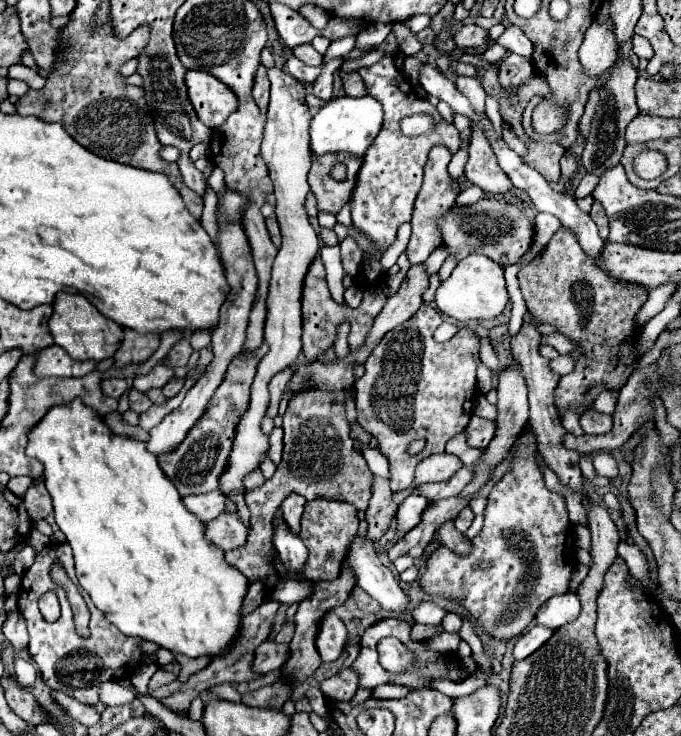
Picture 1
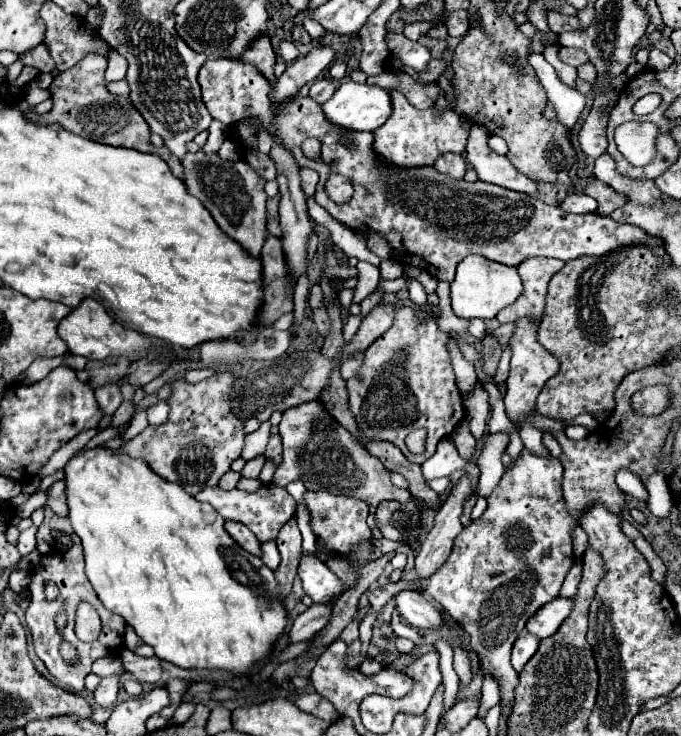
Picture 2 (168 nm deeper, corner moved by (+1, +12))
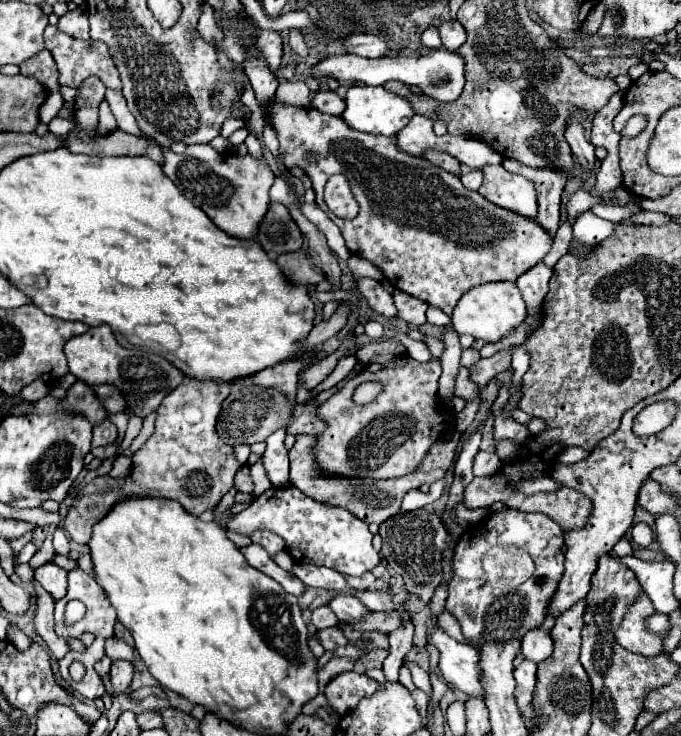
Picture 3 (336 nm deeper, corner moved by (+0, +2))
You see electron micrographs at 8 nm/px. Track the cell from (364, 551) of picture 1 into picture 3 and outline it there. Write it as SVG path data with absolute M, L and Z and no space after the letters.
M437 624L429 628L429 640L439 648L439 654L441 654L439 670L443 680L467 696L483 698L485 696L485 690L481 684L483 672L479 668L477 648L453 640L443 630L439 630Z

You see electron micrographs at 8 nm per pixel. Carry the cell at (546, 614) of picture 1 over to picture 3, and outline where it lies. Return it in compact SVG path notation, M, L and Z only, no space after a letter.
M529 630L521 642L521 656L525 660L531 660L535 664L543 662L545 658L549 658L549 654L553 652L553 640L547 632L543 630Z

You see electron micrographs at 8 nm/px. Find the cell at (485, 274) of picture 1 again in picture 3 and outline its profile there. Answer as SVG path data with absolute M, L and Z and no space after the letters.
M491 282L471 288L459 300L451 324L459 334L471 334L473 338L481 338L485 342L499 342L501 338L509 336L527 316L525 302L515 282Z

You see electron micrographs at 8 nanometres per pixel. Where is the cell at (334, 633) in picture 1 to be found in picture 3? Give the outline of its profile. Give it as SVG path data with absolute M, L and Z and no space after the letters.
M345 672L329 682L325 696L339 714L345 714L345 712L353 710L361 698L371 696L377 690L379 690L379 684L371 678L367 678L365 674Z

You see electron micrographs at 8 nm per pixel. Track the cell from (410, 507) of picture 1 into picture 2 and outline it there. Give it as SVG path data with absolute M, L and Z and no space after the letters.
M444 438L444 440L440 440L440 444L438 444L434 456L430 456L430 458L422 464L422 474L424 474L424 478L430 482L430 480L434 480L434 478L438 478L438 476L450 476L450 474L454 474L454 472L460 470L460 468L466 469L466 473L470 476L472 482L473 493L476 494L480 475L478 466L475 463L469 464L464 462L464 460L460 458L460 454L458 454L458 450L456 450L452 438Z

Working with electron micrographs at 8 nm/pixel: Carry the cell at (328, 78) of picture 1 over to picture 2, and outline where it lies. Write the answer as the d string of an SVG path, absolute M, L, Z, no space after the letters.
M320 78L320 80L316 80L312 86L310 86L310 98L312 100L316 100L318 104L324 104L332 94L334 94L334 84L332 84L332 80L328 80L328 78Z

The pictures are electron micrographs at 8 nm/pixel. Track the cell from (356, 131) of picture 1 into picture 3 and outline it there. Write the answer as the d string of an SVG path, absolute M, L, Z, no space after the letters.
M365 84L351 86L345 102L347 102L347 108L343 112L343 120L351 128L355 128L359 132L367 132L367 134L395 136L415 116L415 110L407 98L403 98L383 86L365 86Z

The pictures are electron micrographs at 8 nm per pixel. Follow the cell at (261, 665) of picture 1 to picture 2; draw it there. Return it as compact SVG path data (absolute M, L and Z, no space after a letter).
M312 604L306 612L302 612L294 620L294 626L288 632L288 642L290 644L296 644L296 642L310 640L318 630L322 630L328 624L330 614L332 614L332 608L330 606Z

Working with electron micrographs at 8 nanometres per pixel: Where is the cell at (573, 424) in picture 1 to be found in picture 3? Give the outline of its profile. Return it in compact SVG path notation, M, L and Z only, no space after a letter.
M565 448L565 450L559 454L557 462L573 464L573 462L581 462L581 460L585 460L585 458L587 458L587 452L585 452L583 448Z

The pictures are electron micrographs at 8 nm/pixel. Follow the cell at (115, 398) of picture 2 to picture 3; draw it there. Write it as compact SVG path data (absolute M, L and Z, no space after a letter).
M105 420L93 428L93 446L113 444L115 438L117 438L117 428L109 420Z

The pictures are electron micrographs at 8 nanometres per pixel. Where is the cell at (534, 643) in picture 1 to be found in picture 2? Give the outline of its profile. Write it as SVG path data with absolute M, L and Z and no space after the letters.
M522 632L512 648L512 666L520 672L522 666L530 660L530 656L538 650L538 642L536 636L532 636L530 632Z

